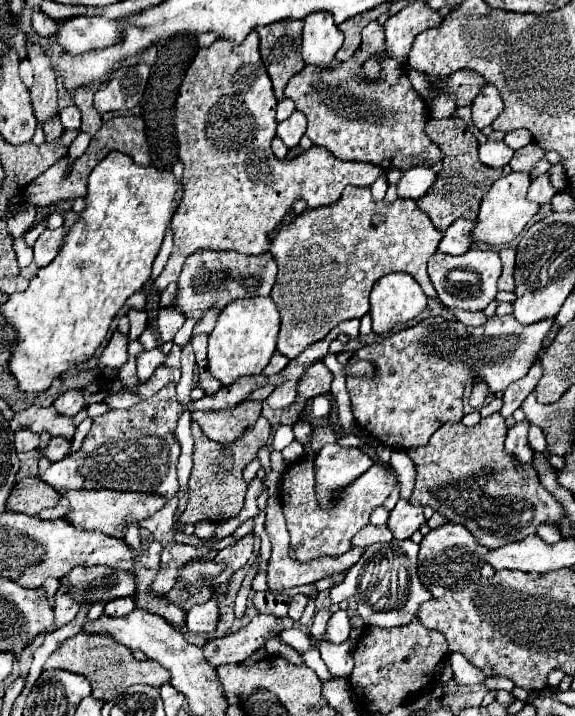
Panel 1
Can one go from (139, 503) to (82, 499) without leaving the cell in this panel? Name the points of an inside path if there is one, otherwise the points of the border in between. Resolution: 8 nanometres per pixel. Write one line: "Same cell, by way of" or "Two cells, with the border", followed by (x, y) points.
Same cell, by way of (101, 507)

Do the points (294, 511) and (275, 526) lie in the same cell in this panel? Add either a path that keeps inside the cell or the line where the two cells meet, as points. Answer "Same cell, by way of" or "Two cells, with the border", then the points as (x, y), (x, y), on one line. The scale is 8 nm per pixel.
Two cells, with the border (276, 496), (279, 498), (279, 501), (281, 502), (283, 508), (286, 526), (290, 535), (290, 546)

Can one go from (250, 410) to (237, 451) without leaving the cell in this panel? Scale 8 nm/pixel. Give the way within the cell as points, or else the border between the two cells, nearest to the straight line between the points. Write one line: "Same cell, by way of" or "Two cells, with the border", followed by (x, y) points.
Two cells, with the border (193, 421), (200, 425), (200, 428), (202, 428), (204, 434), (210, 440), (228, 445), (244, 437), (246, 432), (252, 431), (261, 415)

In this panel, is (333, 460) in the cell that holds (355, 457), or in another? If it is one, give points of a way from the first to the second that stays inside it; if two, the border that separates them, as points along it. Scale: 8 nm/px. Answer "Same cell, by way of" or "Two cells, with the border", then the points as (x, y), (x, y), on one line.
Same cell, by way of (344, 461)

